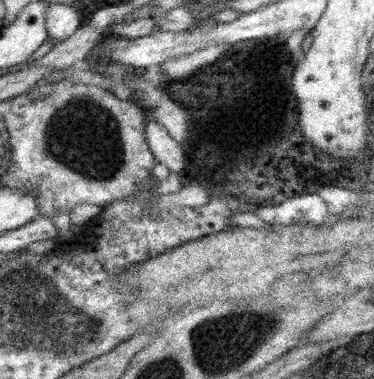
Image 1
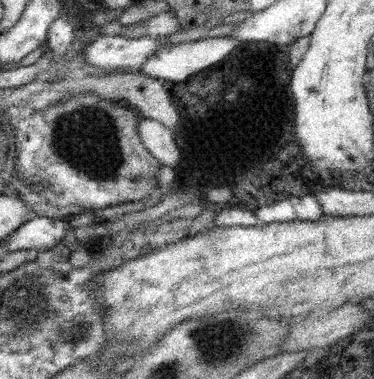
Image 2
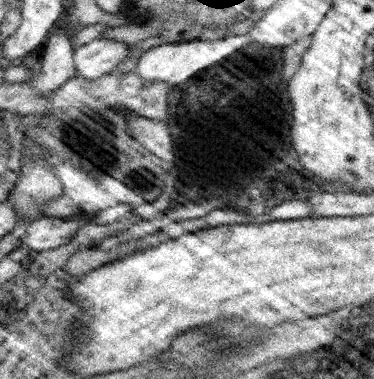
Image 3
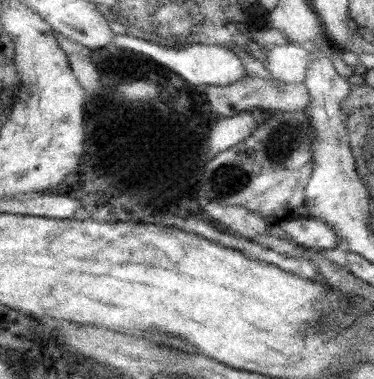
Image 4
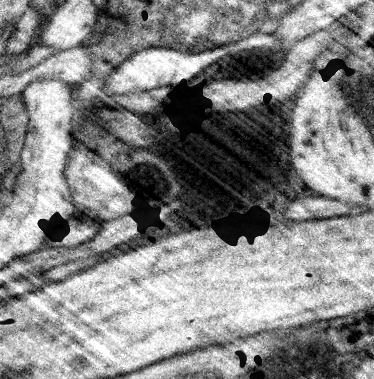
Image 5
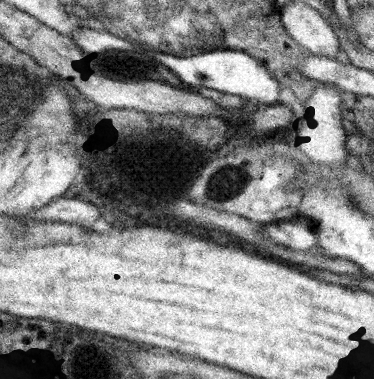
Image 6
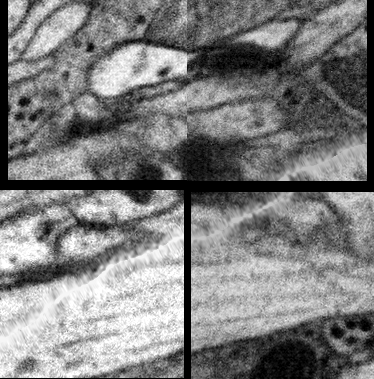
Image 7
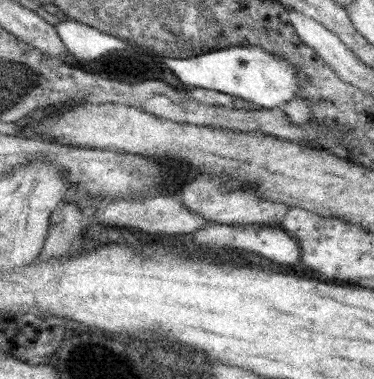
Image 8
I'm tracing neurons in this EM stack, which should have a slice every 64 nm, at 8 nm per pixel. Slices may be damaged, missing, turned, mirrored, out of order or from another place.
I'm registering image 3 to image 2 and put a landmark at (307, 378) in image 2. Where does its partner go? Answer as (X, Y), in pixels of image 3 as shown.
(307, 378)

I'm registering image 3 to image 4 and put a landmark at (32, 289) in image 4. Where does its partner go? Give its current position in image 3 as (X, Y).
(341, 289)

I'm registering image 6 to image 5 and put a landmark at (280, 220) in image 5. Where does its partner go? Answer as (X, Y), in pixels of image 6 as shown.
(93, 220)

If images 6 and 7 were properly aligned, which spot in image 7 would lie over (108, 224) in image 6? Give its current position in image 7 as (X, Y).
(273, 222)

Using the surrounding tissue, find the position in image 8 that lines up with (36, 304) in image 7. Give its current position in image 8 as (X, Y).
(329, 300)

